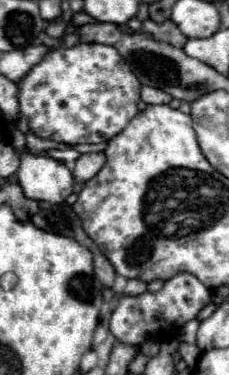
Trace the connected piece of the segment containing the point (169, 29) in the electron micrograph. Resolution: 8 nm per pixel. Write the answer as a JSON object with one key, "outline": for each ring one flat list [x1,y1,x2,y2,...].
{"outline":[[166,20,166,22,162,22,158,26,158,34,160,34,160,40,162,42,168,42,168,44,172,44,176,48,182,48,186,44,186,40,188,40,170,20]]}

